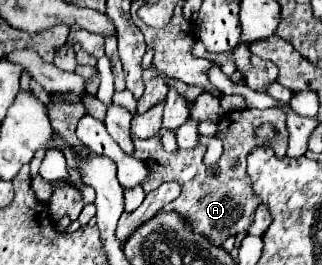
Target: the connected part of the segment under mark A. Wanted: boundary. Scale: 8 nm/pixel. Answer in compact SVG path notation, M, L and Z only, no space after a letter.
M276 108L268 110L240 110L240 112L230 112L222 116L218 124L228 122L228 128L224 132L224 154L216 164L212 164L208 170L204 170L204 148L192 148L192 150L180 150L178 154L170 154L162 148L160 142L160 132L158 136L150 138L136 138L130 136L134 142L134 158L142 160L148 168L148 176L142 182L144 192L148 194L150 190L156 190L162 182L176 180L182 186L182 194L166 204L162 210L170 212L180 212L194 230L194 234L206 238L212 246L220 246L226 238L236 236L236 234L246 234L252 220L254 220L254 210L260 206L260 198L254 194L252 184L246 174L246 156L248 152L258 146L256 144L256 128L258 122L286 122L286 114Z

